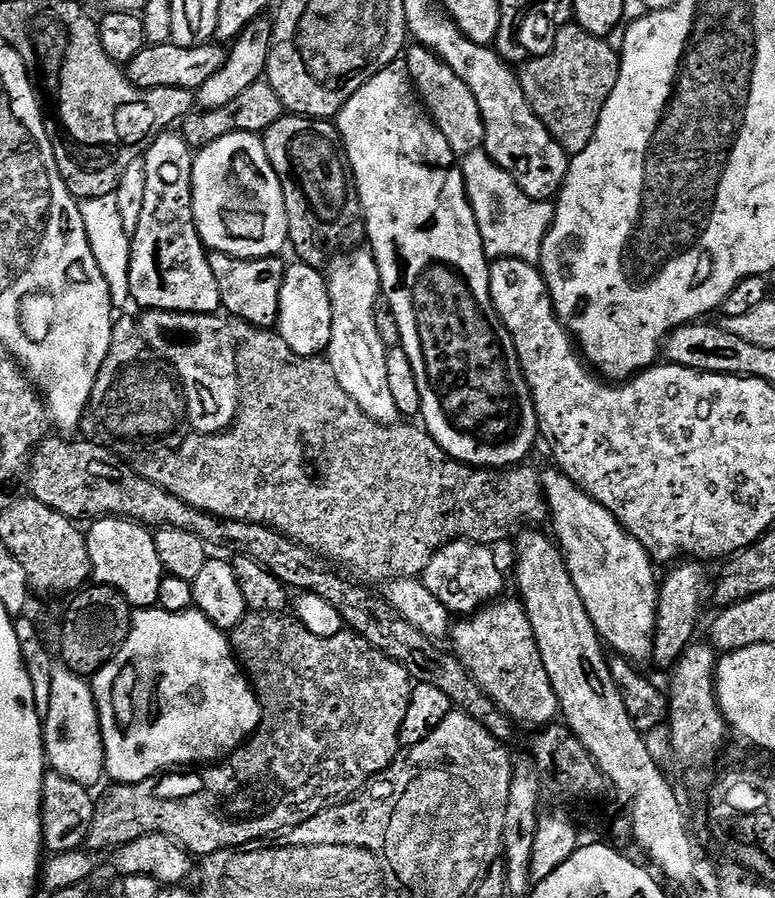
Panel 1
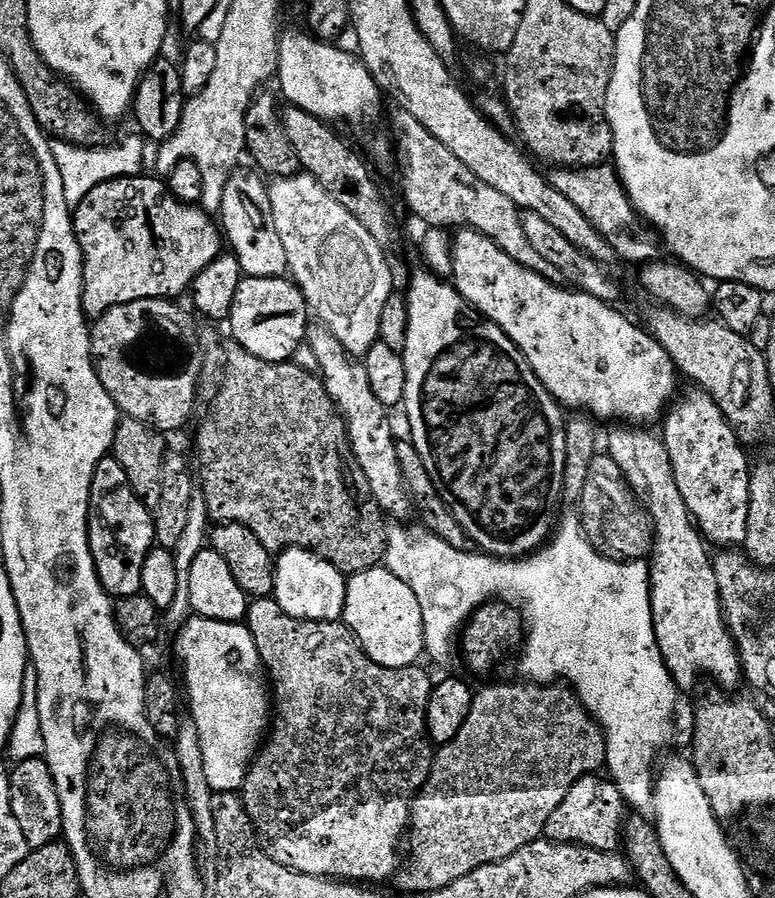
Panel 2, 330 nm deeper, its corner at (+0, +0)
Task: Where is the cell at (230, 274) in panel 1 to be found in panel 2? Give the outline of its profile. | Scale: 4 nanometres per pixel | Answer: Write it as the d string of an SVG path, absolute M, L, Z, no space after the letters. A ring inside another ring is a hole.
M139 174L104 181L74 208L76 240L84 255L82 306L89 321L99 320L106 310L126 302L180 298L176 296L183 292L185 295L195 284L198 274L209 271L220 256L221 225L203 207L183 204L163 179L155 178L160 179L152 174Z

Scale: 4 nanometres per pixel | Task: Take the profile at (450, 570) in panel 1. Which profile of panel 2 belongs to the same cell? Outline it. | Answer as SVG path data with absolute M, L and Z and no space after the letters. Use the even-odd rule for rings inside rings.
M329 334L314 336L311 337L310 343L320 363L319 375L348 425L348 441L352 444L357 465L362 474L366 474L366 482L370 482L370 490L380 509L389 517L397 516L400 519L397 521L407 521L404 519L414 512L414 501L400 469L396 449L398 436L392 433L392 424L388 421L389 409L384 408L374 395L363 363L346 352L339 344L338 338Z

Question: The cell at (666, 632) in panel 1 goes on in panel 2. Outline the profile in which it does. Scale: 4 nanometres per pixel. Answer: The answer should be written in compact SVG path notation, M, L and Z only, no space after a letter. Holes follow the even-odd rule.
M691 390L667 409L663 417L662 435L666 450L670 450L670 458L674 466L674 478L678 478L678 490L682 490L682 498L686 498L686 506L690 510L693 521L700 529L700 535L709 545L721 544L724 550L732 550L743 545L746 538L746 522L750 514L750 460L745 445L736 436L736 429L729 424L722 410L714 402L714 398L703 390Z

